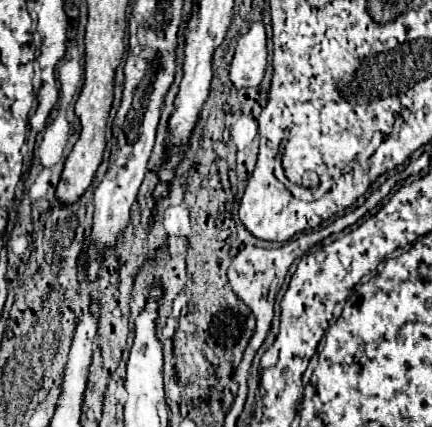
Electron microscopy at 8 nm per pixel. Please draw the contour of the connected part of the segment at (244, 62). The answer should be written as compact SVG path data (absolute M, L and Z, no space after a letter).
M255 22L249 32L237 40L235 56L229 66L229 78L237 90L259 86L267 68L267 48L265 48L265 26Z

